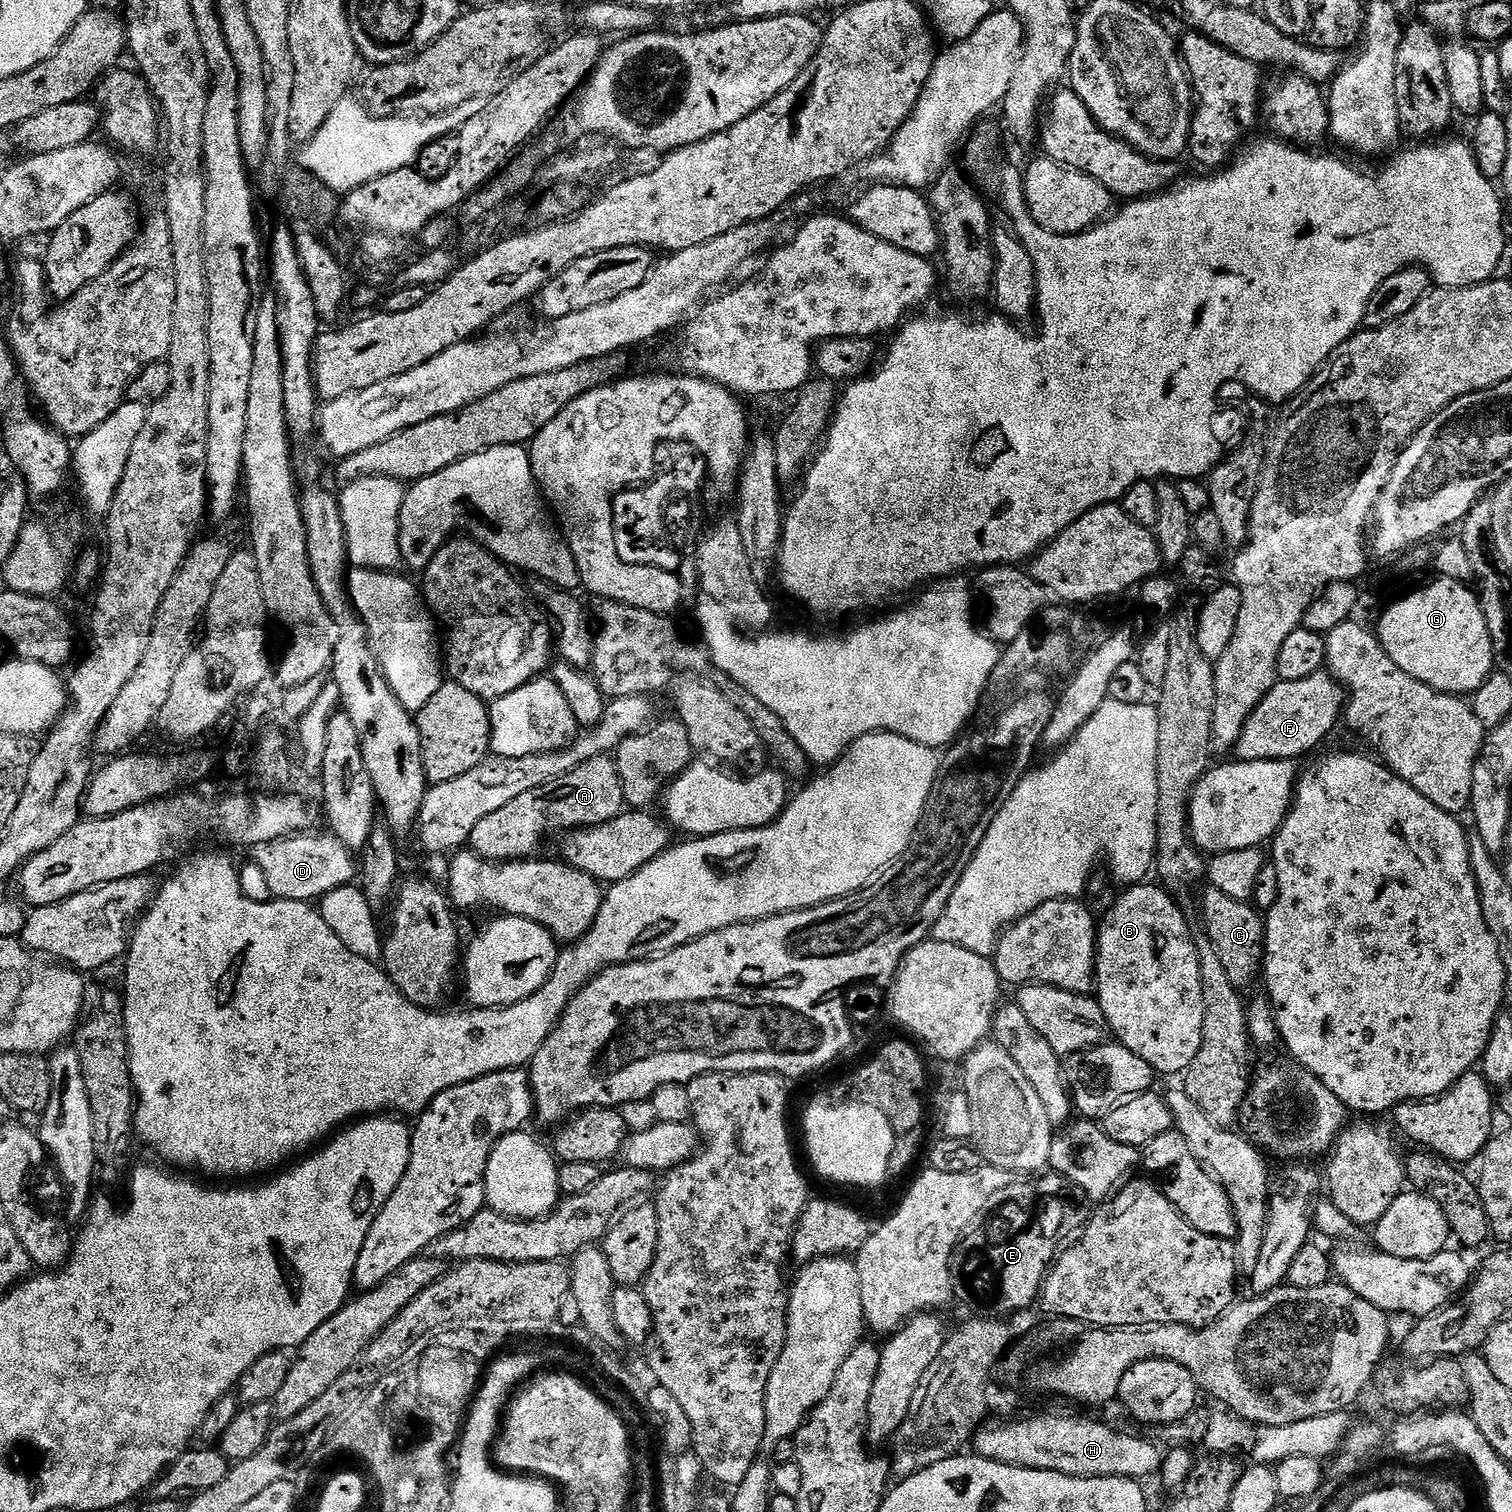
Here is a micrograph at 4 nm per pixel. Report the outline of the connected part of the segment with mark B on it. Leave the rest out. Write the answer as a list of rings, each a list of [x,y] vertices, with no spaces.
[[[1141,882],[1123,889],[1112,909],[1098,924],[1096,933],[1096,964],[1094,998],[1106,1014],[1111,1035],[1126,1050],[1134,1050],[1138,1058],[1150,1062],[1153,1073],[1165,1072],[1179,1077],[1194,1062],[1198,1046],[1202,1046],[1202,974],[1196,953],[1194,932],[1188,929],[1184,912],[1163,892],[1149,882]]]

